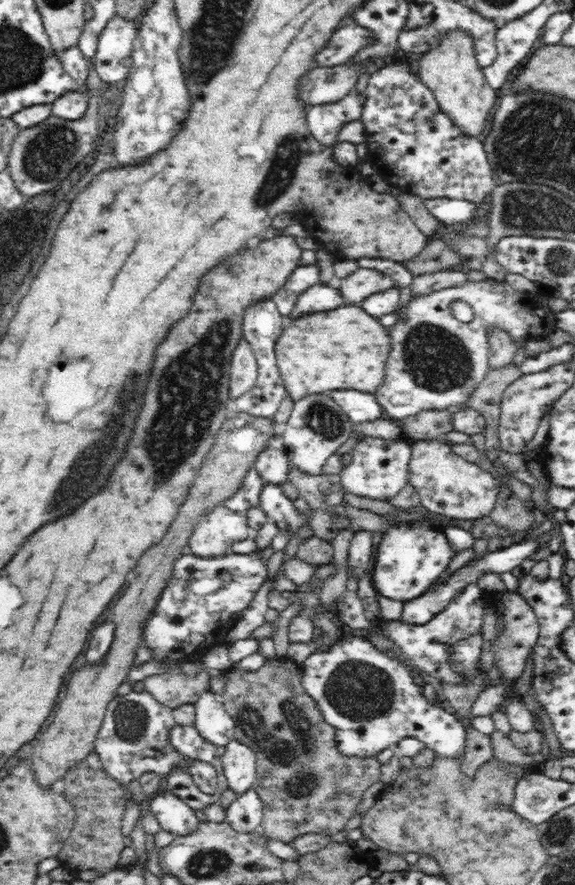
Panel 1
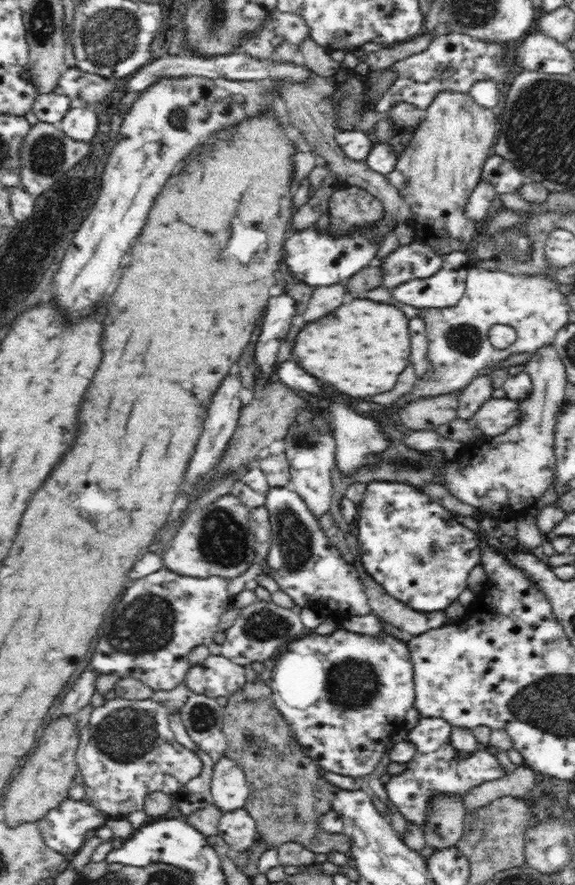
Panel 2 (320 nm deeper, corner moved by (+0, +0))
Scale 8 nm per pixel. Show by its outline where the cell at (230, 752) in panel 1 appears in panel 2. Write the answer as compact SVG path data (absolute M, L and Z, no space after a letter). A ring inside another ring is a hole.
M226 756L218 760L213 767L210 780L213 804L223 813L244 809L249 790L243 770Z

